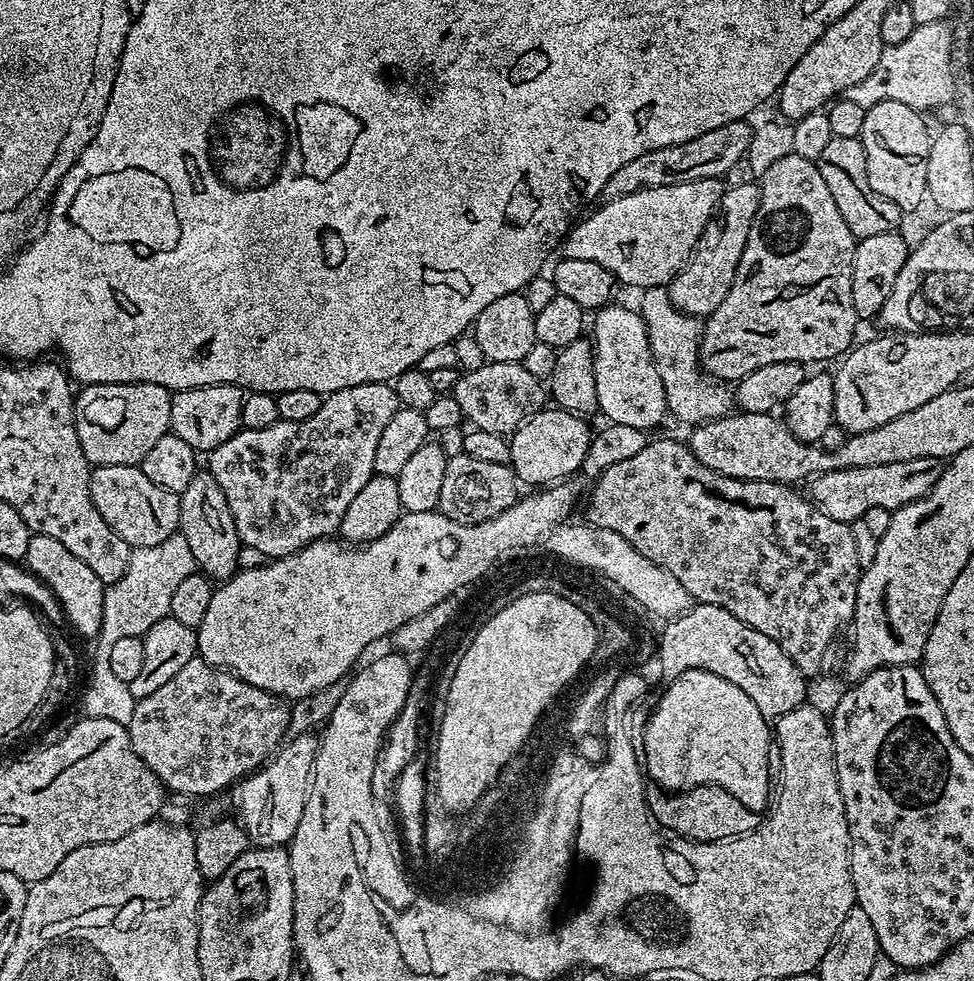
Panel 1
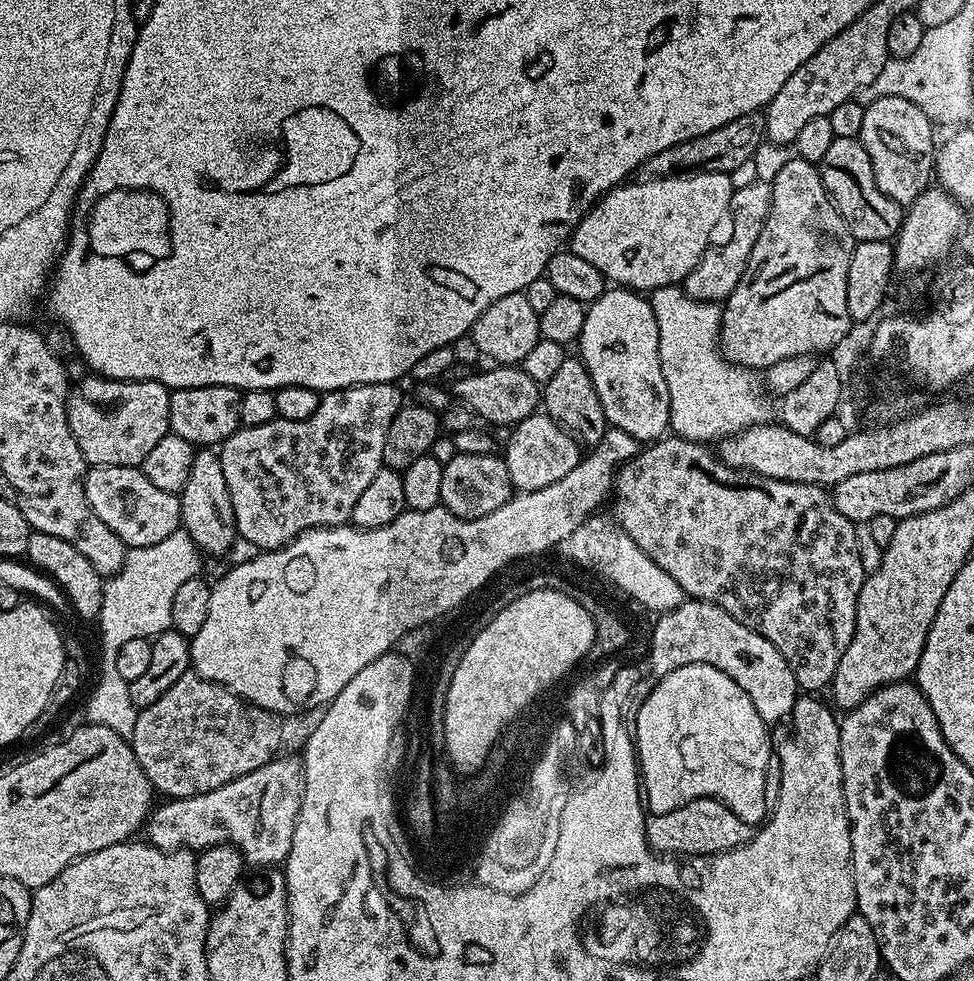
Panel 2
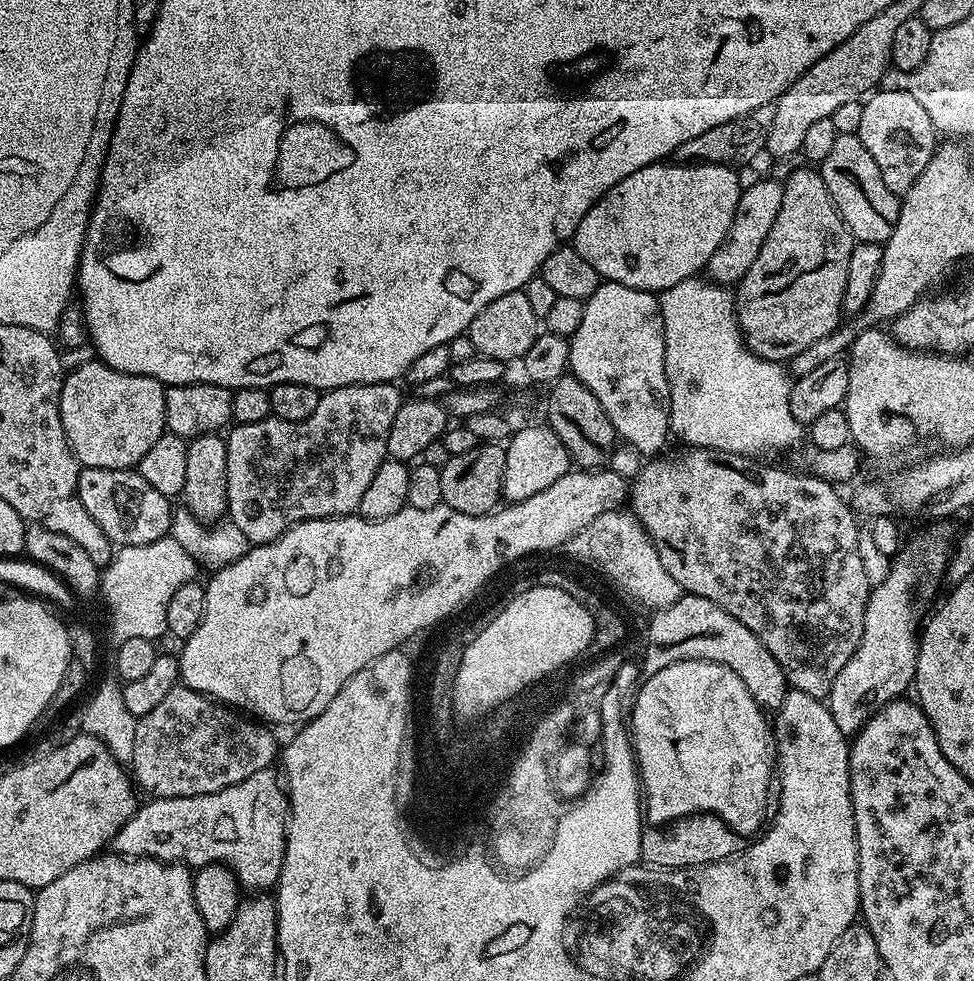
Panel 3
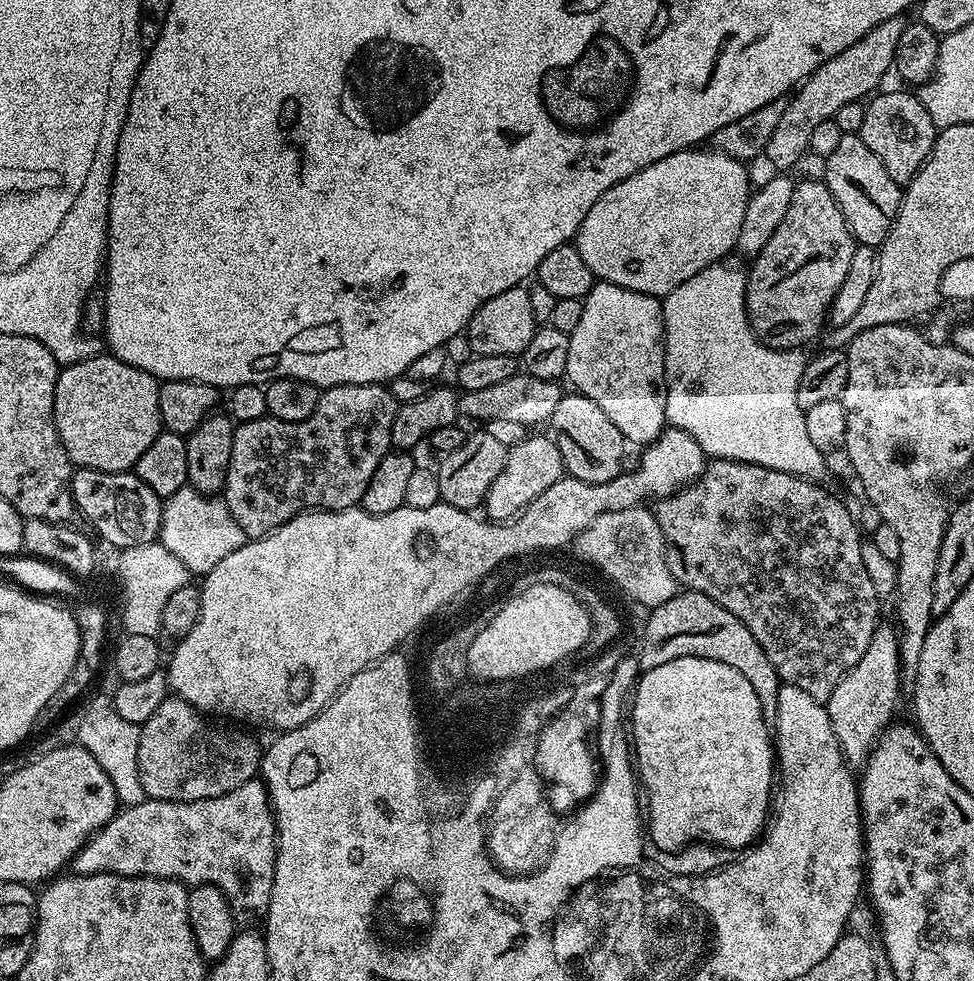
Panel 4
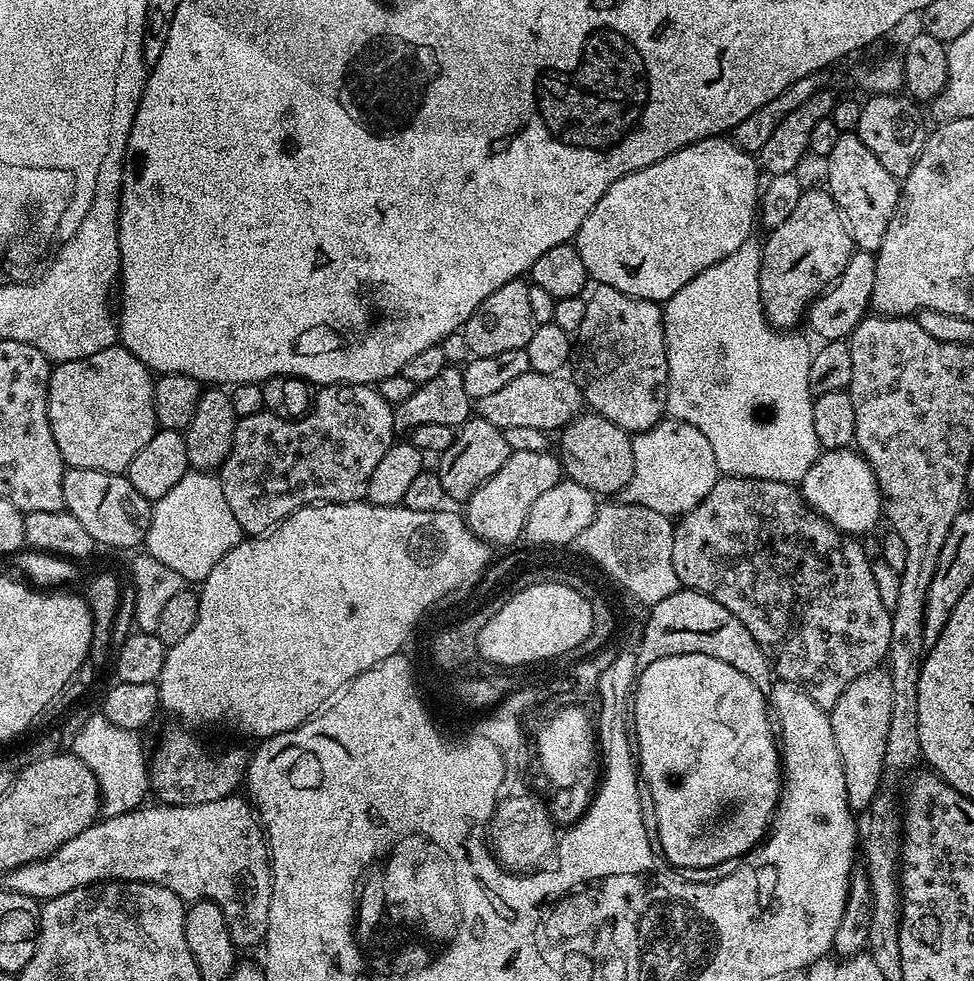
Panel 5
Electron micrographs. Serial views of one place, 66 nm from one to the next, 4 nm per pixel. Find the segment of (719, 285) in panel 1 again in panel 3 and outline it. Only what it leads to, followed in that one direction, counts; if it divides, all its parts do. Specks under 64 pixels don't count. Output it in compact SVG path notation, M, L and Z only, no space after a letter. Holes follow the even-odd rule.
M756 180L745 187L740 194L740 201L736 207L736 221L728 232L728 239L722 242L718 250L710 258L706 269L707 275L715 283L725 286L735 286L754 266L754 258L758 258L758 250L762 242L766 242L766 234L770 234L770 226L774 226L774 218L778 218L778 210L782 207L783 183L776 180Z

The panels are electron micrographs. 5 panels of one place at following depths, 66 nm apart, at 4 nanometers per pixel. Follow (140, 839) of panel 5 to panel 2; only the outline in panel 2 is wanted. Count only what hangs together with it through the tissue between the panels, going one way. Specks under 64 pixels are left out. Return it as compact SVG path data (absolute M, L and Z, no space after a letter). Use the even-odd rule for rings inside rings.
M277 755L258 770L250 770L250 774L242 774L242 778L234 778L234 782L226 782L218 790L172 798L161 808L153 807L146 821L147 843L165 850L203 850L215 844L233 844L249 865L283 865L294 842L294 826L304 797L301 761L284 755Z

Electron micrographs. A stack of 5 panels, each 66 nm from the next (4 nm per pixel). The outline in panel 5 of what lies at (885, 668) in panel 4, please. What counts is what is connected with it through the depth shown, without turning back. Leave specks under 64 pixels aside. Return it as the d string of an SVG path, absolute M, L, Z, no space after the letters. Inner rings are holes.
M873 670L854 678L842 698L830 709L830 726L834 730L834 743L842 757L842 775L846 778L846 798L853 813L867 813L876 793L881 791L880 779L886 776L886 734L890 734L892 709L892 683L887 671Z

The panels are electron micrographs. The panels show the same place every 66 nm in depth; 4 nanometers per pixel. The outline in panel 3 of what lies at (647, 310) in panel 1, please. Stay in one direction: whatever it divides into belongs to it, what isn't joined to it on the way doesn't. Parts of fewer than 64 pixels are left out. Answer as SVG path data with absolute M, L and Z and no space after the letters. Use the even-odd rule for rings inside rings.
M691 276L678 286L670 286L665 292L659 293L660 309L662 310L662 326L664 327L664 361L666 362L666 378L670 386L670 422L668 423L671 435L680 440L685 440L685 445L694 448L713 448L719 452L734 452L737 456L760 458L763 452L784 452L792 448L801 439L805 439L805 429L796 421L790 412L790 390L794 383L789 369L783 363L767 360L756 355L744 343L744 336L736 322L736 298L725 285L713 282L708 278Z

